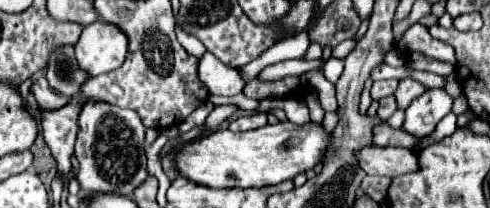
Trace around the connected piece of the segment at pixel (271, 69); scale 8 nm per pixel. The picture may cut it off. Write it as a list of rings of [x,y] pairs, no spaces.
[[[285,60],[285,62],[279,62],[279,64],[267,66],[259,74],[259,80],[281,80],[281,78],[287,78],[287,76],[301,76],[301,74],[305,74],[309,70],[317,70],[319,66],[321,66],[321,60],[313,60],[313,62]]]

